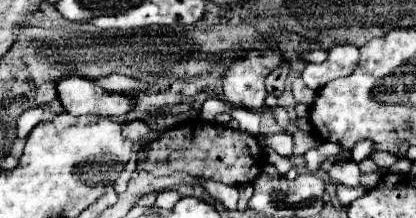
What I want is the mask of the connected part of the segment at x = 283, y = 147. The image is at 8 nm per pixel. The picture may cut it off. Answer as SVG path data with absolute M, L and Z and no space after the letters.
M285 132L267 135L267 147L279 155L289 158L292 156L292 137Z

